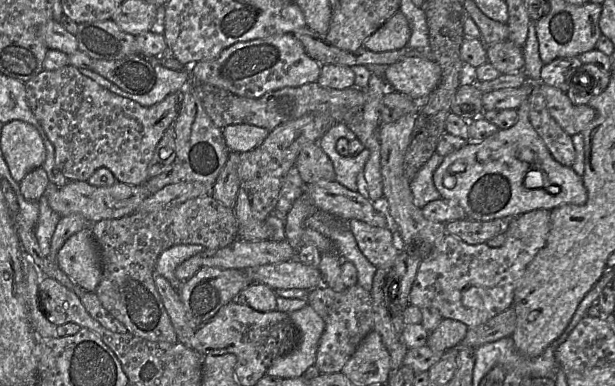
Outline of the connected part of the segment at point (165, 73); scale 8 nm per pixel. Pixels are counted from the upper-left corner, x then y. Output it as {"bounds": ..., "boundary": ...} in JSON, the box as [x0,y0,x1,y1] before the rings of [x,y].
{"bounds":[78,61,191,107],"boundary":[[[149,61],[154,68],[155,83],[152,89],[145,94],[132,94],[123,91],[116,84],[90,69],[78,68],[78,70],[81,74],[94,80],[102,87],[123,98],[135,101],[144,107],[151,107],[164,100],[168,95],[179,93],[188,83],[191,82],[191,77],[188,71],[167,68],[157,61]]]}

